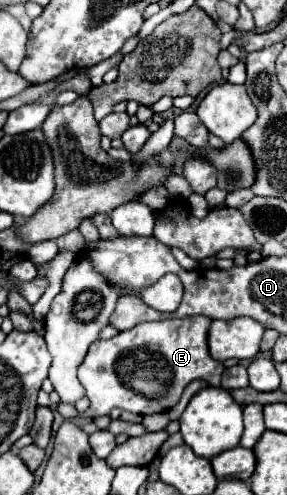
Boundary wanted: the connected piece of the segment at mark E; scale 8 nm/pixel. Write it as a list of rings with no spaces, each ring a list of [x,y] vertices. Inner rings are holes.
[[[186,316],[186,318],[170,318],[170,320],[158,320],[158,322],[142,322],[130,330],[124,330],[116,334],[110,340],[96,340],[82,366],[78,368],[78,378],[82,386],[86,388],[86,396],[90,400],[88,418],[106,416],[112,412],[112,408],[122,408],[136,414],[156,414],[166,412],[174,404],[178,404],[184,388],[192,380],[206,380],[212,386],[220,386],[220,376],[224,372],[224,364],[214,360],[208,352],[208,330],[212,320],[206,316]],[[136,350],[146,350],[148,360],[138,362],[142,368],[142,378],[134,376],[128,378],[120,376],[116,372],[118,362],[130,358]],[[154,362],[158,362],[158,372],[154,370]]]

